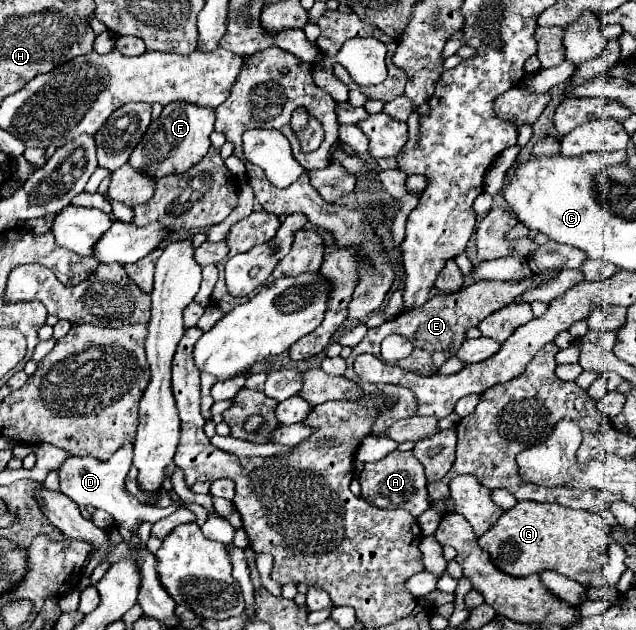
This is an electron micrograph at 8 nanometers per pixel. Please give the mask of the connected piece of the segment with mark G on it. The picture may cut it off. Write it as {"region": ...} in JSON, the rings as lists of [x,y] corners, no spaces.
{"region":[[[519,502],[515,508],[503,512],[497,524],[479,538],[479,546],[489,552],[491,562],[509,576],[529,576],[543,570],[555,570],[585,588],[601,586],[601,572],[609,564],[609,526],[601,514],[587,510],[571,510],[561,504]]]}

